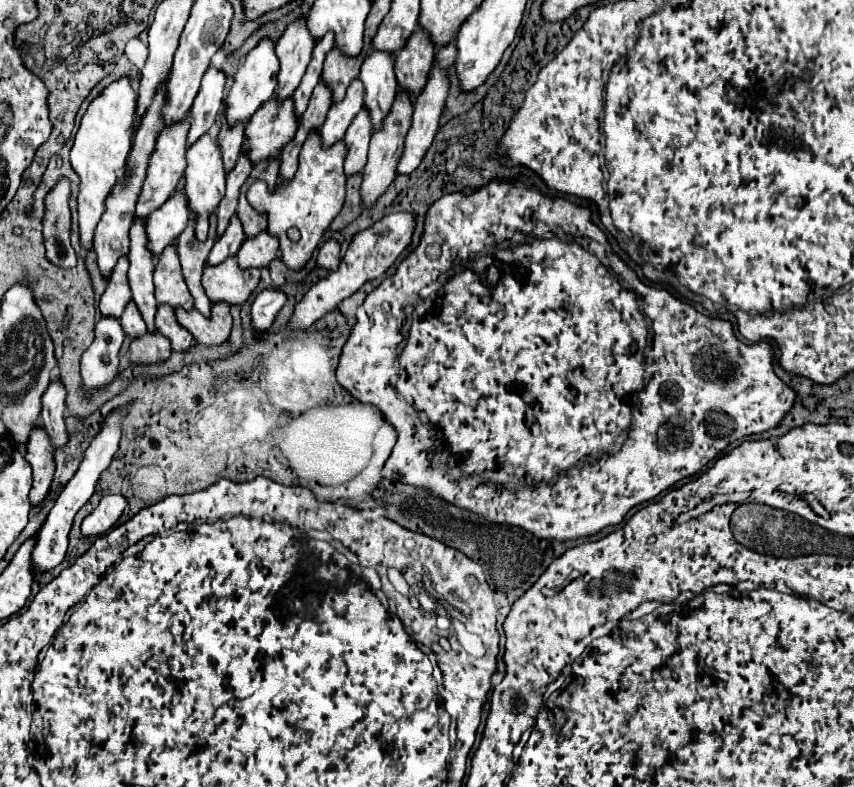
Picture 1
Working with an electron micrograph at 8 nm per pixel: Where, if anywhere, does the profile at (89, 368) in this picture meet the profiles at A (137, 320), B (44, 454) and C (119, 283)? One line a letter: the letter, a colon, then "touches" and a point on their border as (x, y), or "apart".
A: touches (122, 326)
B: apart
C: touches (111, 315)

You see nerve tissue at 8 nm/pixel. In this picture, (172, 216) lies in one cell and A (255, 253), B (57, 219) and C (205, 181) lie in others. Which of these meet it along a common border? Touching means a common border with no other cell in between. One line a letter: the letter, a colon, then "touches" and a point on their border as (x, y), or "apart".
A: apart
B: apart
C: touches (187, 202)

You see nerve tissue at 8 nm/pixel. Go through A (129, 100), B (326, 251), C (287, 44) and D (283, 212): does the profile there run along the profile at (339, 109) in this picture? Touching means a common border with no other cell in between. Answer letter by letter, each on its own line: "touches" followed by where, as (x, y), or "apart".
A: apart
B: apart
C: apart
D: touches (323, 140)

